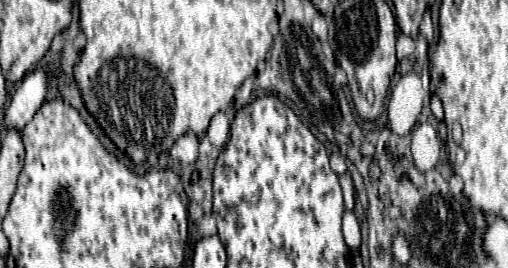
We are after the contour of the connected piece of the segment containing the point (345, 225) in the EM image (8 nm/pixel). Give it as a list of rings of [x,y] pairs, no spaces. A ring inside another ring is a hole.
[[[352,212],[344,214],[344,222],[342,222],[342,230],[344,230],[344,240],[348,244],[348,248],[354,252],[354,248],[360,248],[360,226],[358,220]]]

